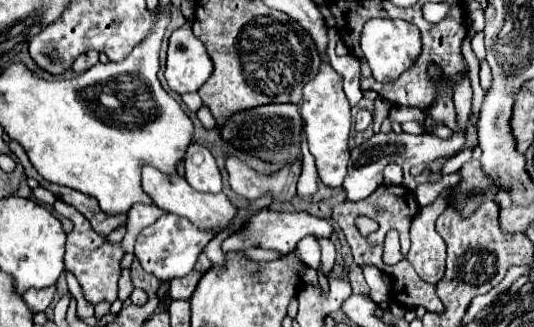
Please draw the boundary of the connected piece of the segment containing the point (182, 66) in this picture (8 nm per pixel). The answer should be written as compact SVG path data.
M183 24L169 38L165 70L169 88L177 94L197 92L211 76L211 72L213 64L205 52L205 46L193 36L191 26Z

